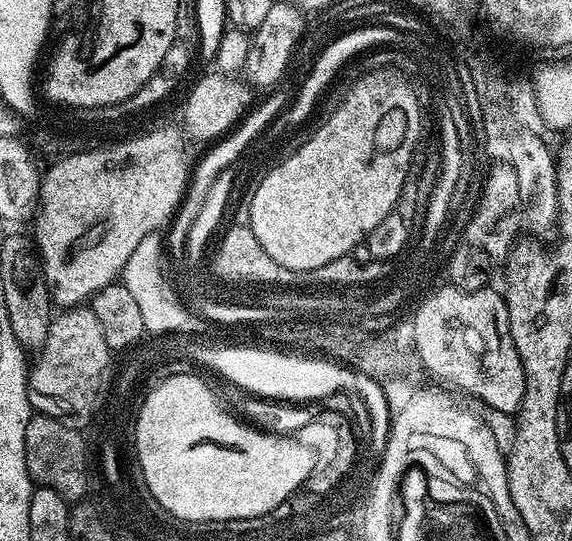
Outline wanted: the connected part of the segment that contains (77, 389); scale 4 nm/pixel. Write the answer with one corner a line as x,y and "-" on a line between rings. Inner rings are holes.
81,304
76,308
65,308
54,317
49,326
47,340
36,355
37,363
32,363
29,375
29,405
39,414
70,414
75,418
85,418
89,406
93,406
93,394
97,394
103,385
101,362
111,353
107,340
103,340
103,328
95,312
88,305

